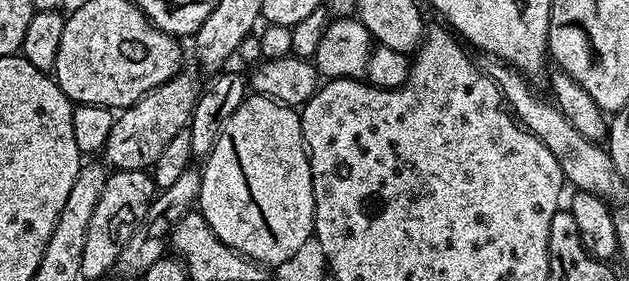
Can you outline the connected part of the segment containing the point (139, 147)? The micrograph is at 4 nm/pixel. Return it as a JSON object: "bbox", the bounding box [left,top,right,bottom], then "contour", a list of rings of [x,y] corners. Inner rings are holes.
{"bbox":[102,67,202,172],"contour":[[[181,67],[165,84],[150,90],[141,100],[123,109],[113,119],[110,138],[102,149],[103,163],[109,169],[139,172],[151,169],[158,162],[162,150],[166,150],[170,138],[187,129],[188,122],[192,119],[192,107],[202,91],[201,73],[193,68]]]}

